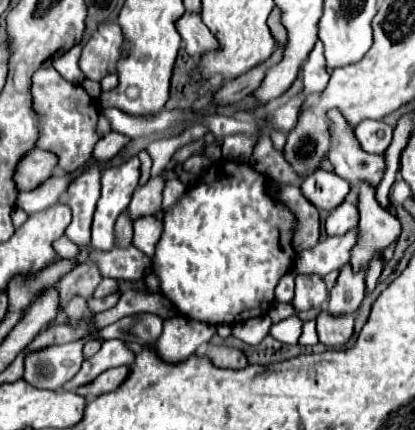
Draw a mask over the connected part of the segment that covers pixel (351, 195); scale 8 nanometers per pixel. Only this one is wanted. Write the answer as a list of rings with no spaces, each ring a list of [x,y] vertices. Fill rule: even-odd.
[[[332,110],[328,114],[328,118],[334,124],[334,146],[328,154],[330,162],[334,164],[334,172],[340,178],[346,178],[346,182],[350,184],[350,192],[348,192],[348,200],[358,204],[358,188],[362,182],[368,182],[370,186],[378,186],[378,182],[384,176],[386,170],[386,160],[384,154],[366,154],[358,140],[354,138],[352,128],[344,122],[344,118]]]

